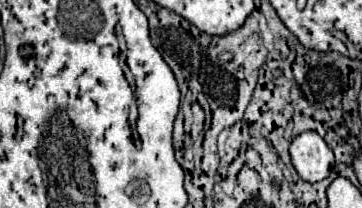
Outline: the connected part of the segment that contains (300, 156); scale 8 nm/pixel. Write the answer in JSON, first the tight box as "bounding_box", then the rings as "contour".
{"bounding_box":[289,130,333,182],"contour":[[[313,130],[295,136],[289,146],[289,154],[297,174],[307,182],[319,182],[331,172],[333,150]]]}

